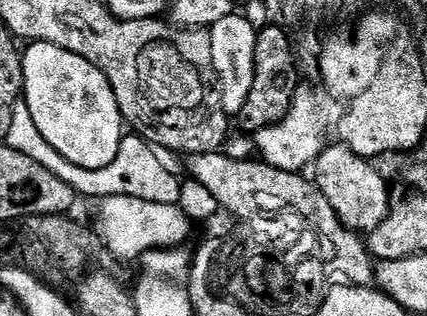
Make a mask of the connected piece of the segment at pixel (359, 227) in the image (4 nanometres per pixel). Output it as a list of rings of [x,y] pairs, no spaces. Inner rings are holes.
[[[344,144],[336,145],[330,145],[326,153],[317,158],[313,180],[346,227],[359,234],[368,234],[386,219],[393,207],[388,179],[381,176],[368,159],[359,157]]]

